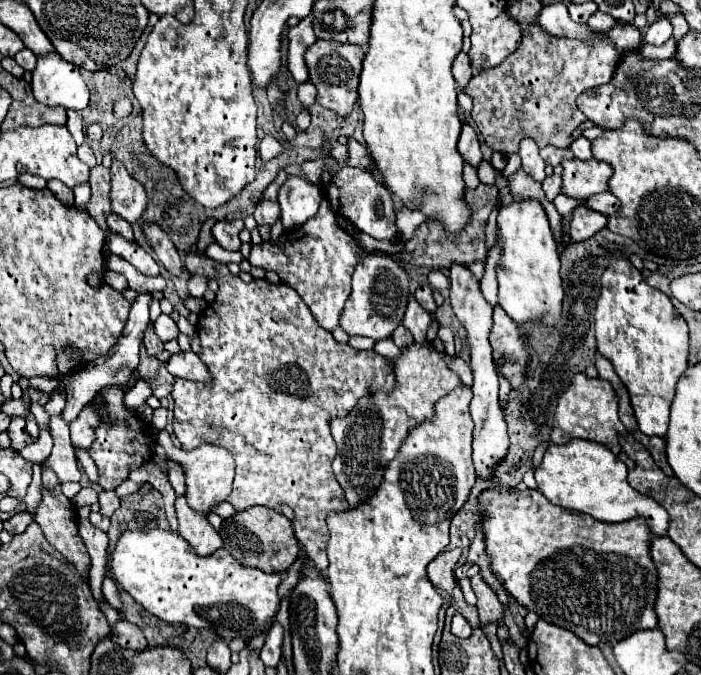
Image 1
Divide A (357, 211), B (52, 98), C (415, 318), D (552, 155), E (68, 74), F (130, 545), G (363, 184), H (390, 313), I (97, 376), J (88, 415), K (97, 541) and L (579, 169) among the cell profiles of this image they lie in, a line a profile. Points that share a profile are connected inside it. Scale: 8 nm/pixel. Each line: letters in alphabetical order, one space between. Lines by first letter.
A G
B E
C
D
F
H
I
J
K
L

